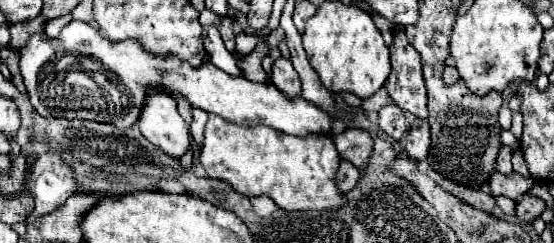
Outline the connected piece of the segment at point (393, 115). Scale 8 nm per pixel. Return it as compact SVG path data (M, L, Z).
M386 104L378 110L380 116L380 130L390 136L392 140L400 140L406 132L406 118L404 112L396 104Z

